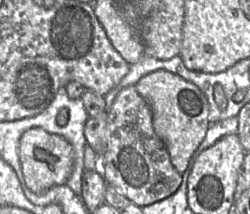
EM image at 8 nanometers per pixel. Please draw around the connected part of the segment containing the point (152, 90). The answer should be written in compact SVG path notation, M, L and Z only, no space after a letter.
M162 69L142 77L135 87L151 108L154 131L164 143L172 165L183 174L192 154L203 141L210 126L206 96L193 83Z

